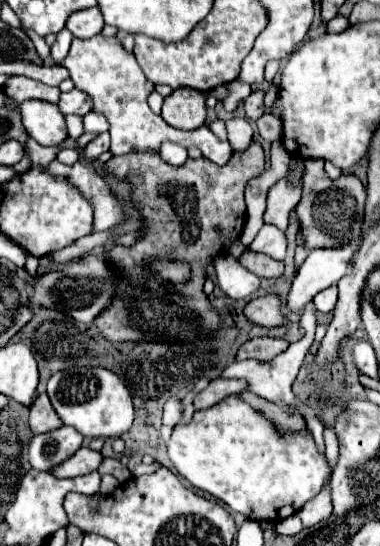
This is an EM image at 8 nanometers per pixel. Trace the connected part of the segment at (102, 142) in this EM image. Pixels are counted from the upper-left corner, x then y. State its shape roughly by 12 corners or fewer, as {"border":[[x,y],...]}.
{"border":[[100,133],[84,147],[82,155],[94,161],[108,151],[110,135]]}

